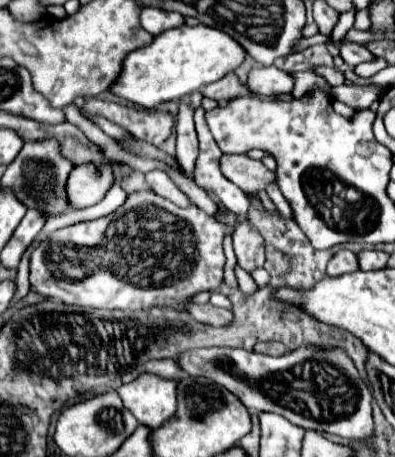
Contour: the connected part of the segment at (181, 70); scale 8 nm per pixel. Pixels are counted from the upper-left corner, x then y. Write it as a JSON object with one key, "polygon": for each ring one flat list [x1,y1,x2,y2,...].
{"polygon":[[182,25,162,31,154,37,150,45,132,51,126,57,122,73,110,87,110,91,134,105,152,109,166,101,180,101,182,97,198,91,200,87,222,79,226,73,240,67,244,59,246,51,230,35,206,25]]}

